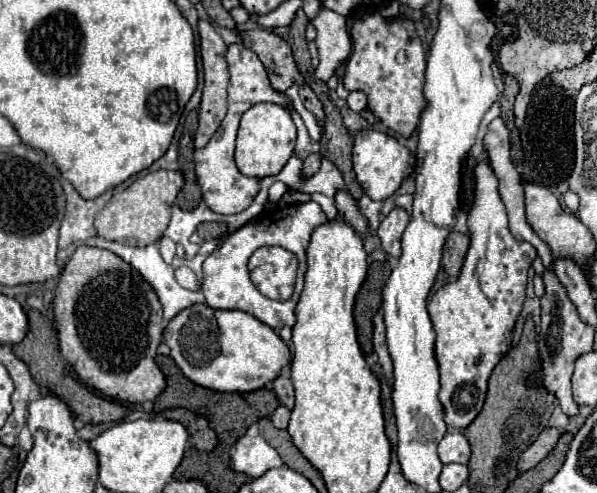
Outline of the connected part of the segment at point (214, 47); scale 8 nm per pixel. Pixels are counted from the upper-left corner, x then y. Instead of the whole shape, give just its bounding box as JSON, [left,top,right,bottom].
[194,21,228,147]

